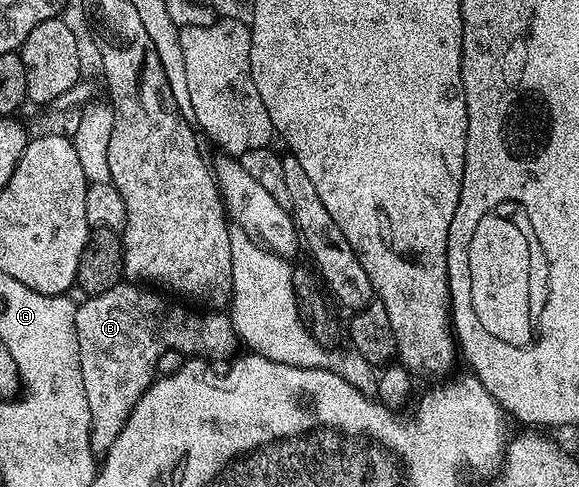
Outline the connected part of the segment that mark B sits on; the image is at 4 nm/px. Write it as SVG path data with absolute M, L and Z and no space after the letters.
M120 282L114 284L109 290L105 290L101 294L87 296L84 299L84 304L83 302L80 303L76 310L77 346L80 348L81 378L85 382L85 398L89 398L89 414L91 415L91 448L97 454L105 454L113 446L113 442L117 438L117 434L121 434L121 430L125 426L125 422L129 418L133 406L137 406L141 394L145 394L147 387L156 380L158 360L163 356L171 353L182 354L187 358L216 358L215 356L227 356L226 358L231 358L236 355L237 349L235 347L240 347L241 341L239 335L235 332L235 327L231 325L231 317L226 311L195 310L199 312L186 312L183 308L170 308L155 292L158 291L152 290L147 286L140 286L135 282Z

